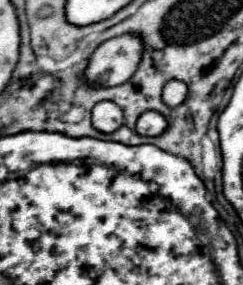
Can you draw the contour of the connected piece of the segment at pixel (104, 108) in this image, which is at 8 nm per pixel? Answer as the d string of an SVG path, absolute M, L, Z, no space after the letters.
M97 102L93 106L93 126L99 130L99 132L105 132L105 134L111 134L115 132L117 128L121 128L125 124L125 118L123 118L123 110L115 104L115 102Z

